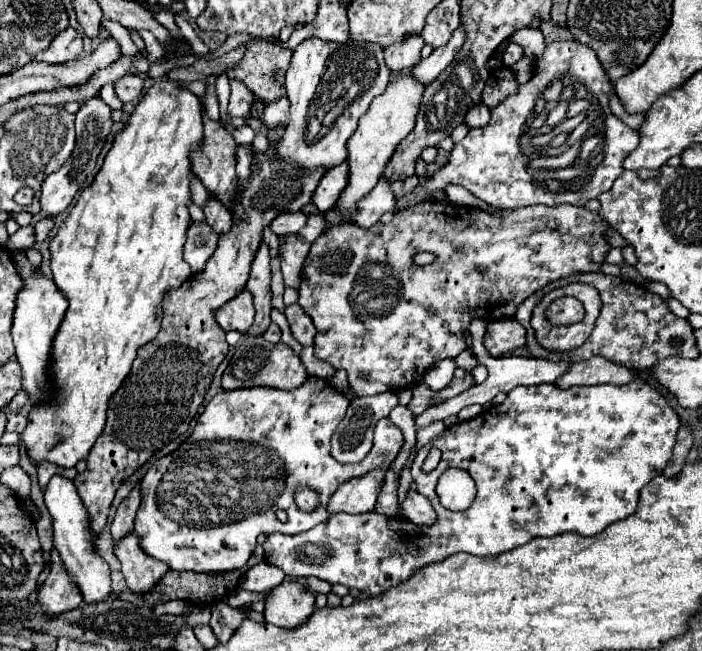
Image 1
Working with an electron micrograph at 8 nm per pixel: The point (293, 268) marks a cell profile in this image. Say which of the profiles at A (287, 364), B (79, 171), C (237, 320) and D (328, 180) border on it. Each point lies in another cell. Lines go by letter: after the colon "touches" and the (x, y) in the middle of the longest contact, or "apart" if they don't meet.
A: apart
B: apart
C: apart
D: apart

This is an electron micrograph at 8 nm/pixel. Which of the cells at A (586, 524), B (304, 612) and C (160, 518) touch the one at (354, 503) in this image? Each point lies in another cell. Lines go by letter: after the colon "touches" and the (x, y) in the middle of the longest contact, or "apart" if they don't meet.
A: touches (352, 513)
B: apart
C: touches (349, 480)

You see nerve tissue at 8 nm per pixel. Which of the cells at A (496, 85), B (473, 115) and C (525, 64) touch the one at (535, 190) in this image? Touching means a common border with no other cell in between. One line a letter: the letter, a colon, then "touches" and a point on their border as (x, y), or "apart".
A: touches (506, 97)
B: touches (486, 124)
C: touches (531, 77)

